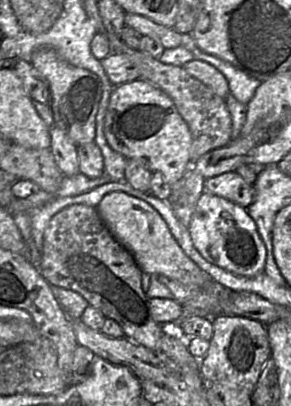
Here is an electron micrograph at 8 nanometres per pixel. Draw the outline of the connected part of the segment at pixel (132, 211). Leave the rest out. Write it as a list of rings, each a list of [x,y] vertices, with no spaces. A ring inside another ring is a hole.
[[[112,192],[101,199],[97,210],[115,239],[133,255],[142,272],[163,275],[180,283],[200,288],[216,283],[185,254],[164,219],[147,202],[124,192]]]

